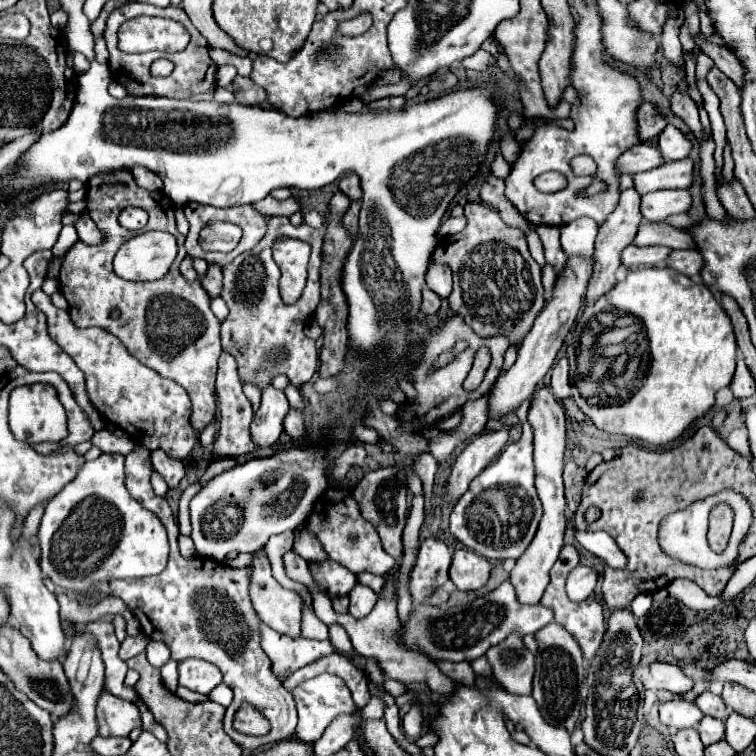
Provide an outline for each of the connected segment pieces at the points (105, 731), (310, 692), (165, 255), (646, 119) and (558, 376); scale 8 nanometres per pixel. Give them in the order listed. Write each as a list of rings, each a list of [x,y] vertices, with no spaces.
[[[106,691],[98,699],[96,717],[102,737],[126,737],[134,727],[142,727],[136,705]]]
[[[318,675],[316,679],[304,681],[302,685],[298,685],[292,691],[292,695],[294,695],[296,707],[298,707],[296,737],[302,739],[304,743],[316,743],[336,717],[340,717],[340,715],[354,715],[356,711],[360,711],[354,705],[346,683],[342,683],[342,679],[334,677],[334,675]]]
[[[146,231],[126,241],[116,257],[114,271],[128,281],[158,281],[162,279],[176,257],[176,239],[170,233]]]
[[[642,103],[638,107],[636,123],[638,123],[638,131],[640,131],[638,137],[644,139],[644,141],[656,137],[666,127],[666,121],[658,113],[654,115],[654,105],[652,103]]]
[[[560,359],[552,369],[552,391],[556,399],[566,399],[570,395],[570,383],[568,383],[568,361]]]

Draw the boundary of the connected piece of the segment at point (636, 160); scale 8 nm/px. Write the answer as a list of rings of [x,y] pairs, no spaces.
[[[638,143],[634,147],[630,147],[628,151],[624,151],[618,159],[616,159],[616,173],[618,175],[634,175],[640,171],[650,171],[658,165],[662,165],[662,157],[660,151],[654,145],[646,145],[646,143]]]

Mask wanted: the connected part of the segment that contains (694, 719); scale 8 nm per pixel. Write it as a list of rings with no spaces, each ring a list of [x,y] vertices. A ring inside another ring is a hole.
[[[678,699],[660,705],[660,721],[668,727],[676,727],[676,729],[696,727],[700,719],[702,719],[702,711],[690,701]]]

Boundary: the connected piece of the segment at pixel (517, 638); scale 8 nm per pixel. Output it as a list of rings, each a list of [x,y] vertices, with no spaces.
[[[518,631],[486,651],[496,681],[512,693],[530,695],[534,677],[534,653],[530,653]]]

